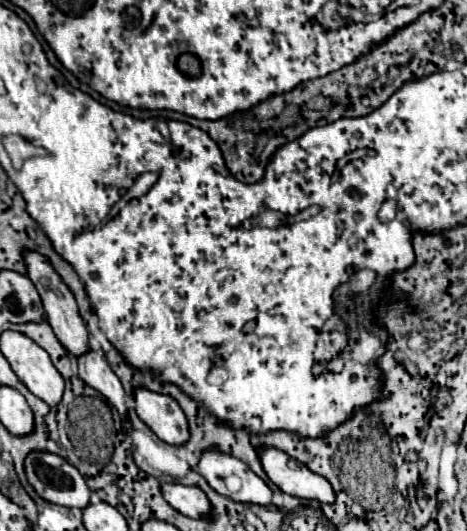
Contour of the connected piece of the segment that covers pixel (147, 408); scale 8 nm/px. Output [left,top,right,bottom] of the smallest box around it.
[135,388,189,444]

